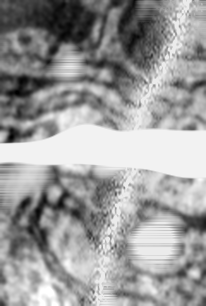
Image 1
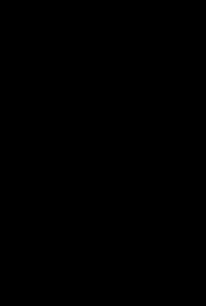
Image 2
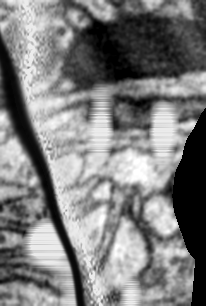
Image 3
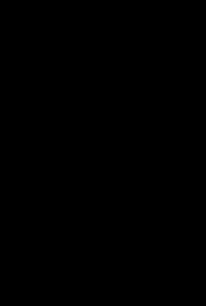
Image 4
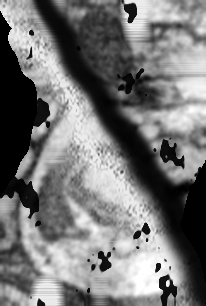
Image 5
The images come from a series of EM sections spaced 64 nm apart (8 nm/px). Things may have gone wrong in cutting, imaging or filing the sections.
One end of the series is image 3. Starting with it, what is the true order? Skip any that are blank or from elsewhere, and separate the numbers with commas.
3, 1, 5

